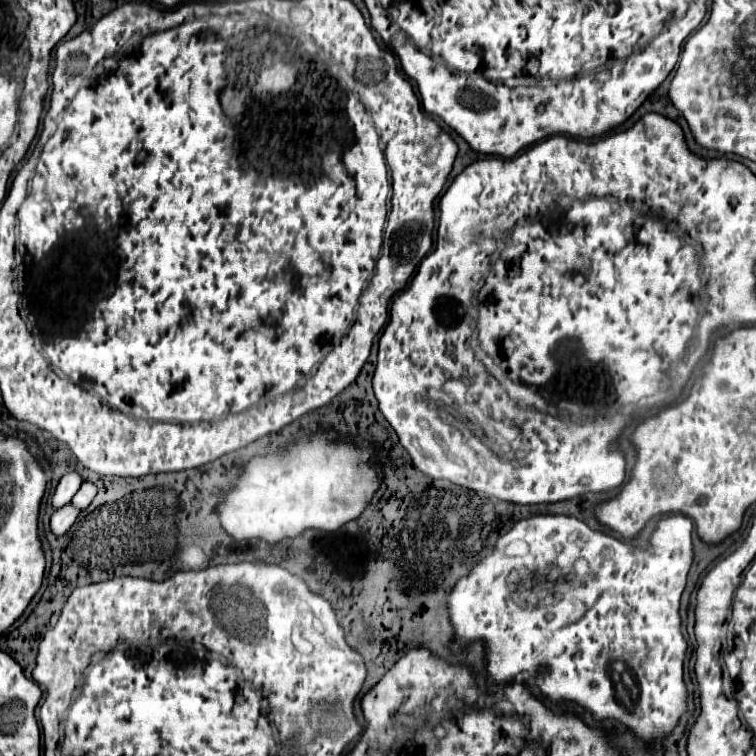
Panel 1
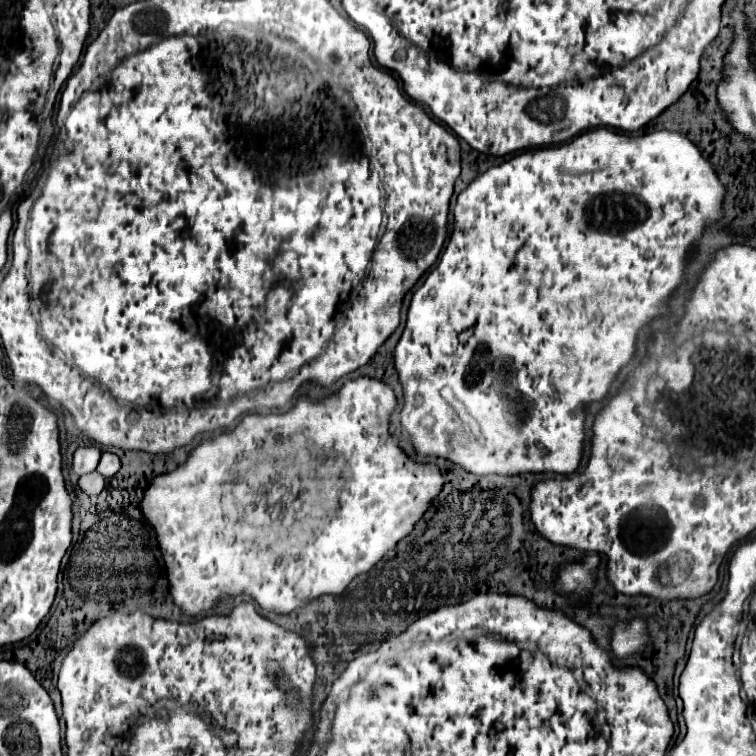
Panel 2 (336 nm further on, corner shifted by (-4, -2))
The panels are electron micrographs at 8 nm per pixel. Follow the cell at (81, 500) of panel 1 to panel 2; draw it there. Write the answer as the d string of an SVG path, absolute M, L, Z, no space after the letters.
M102 452L102 458L100 458L100 464L98 464L98 472L106 478L114 476L116 472L120 470L120 458L118 454L114 452Z

